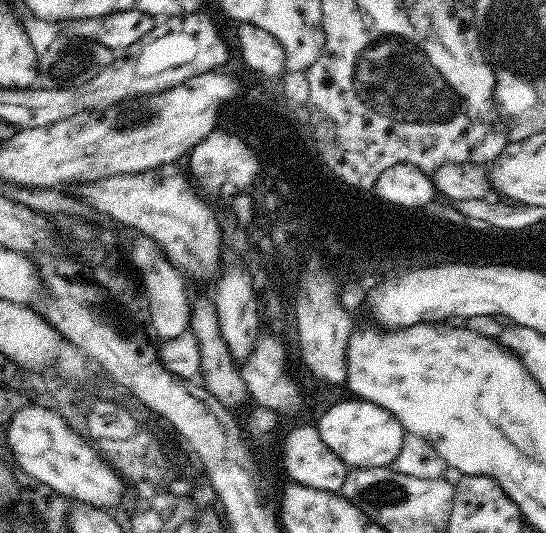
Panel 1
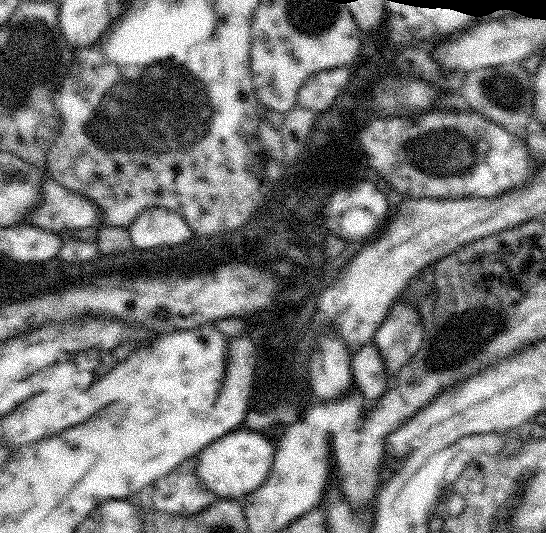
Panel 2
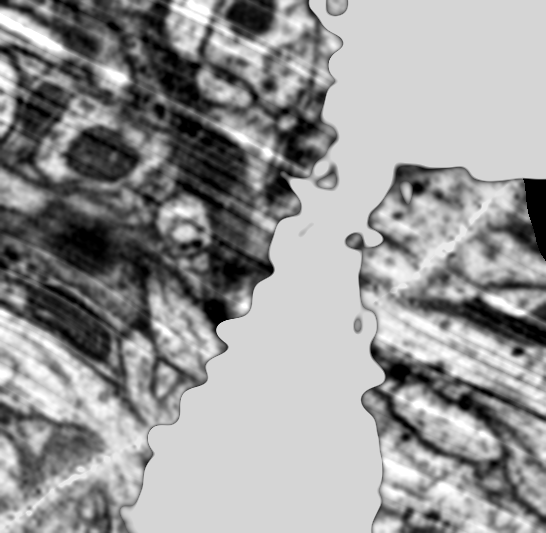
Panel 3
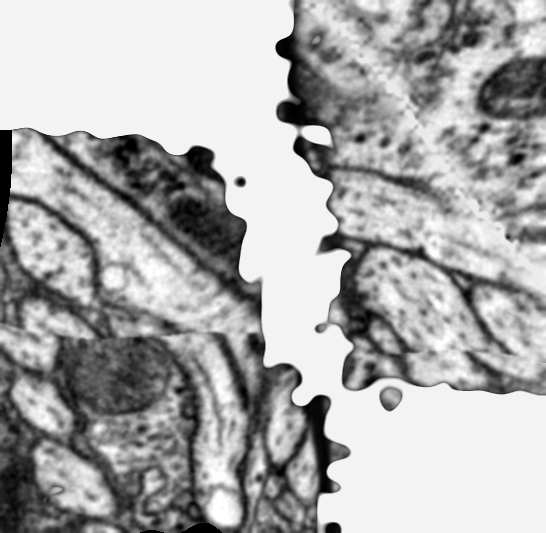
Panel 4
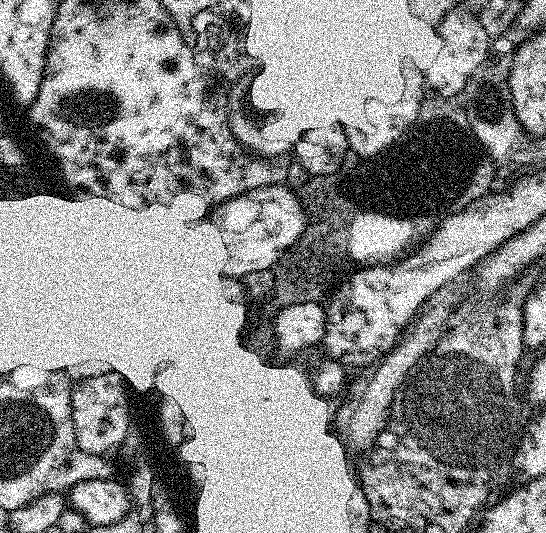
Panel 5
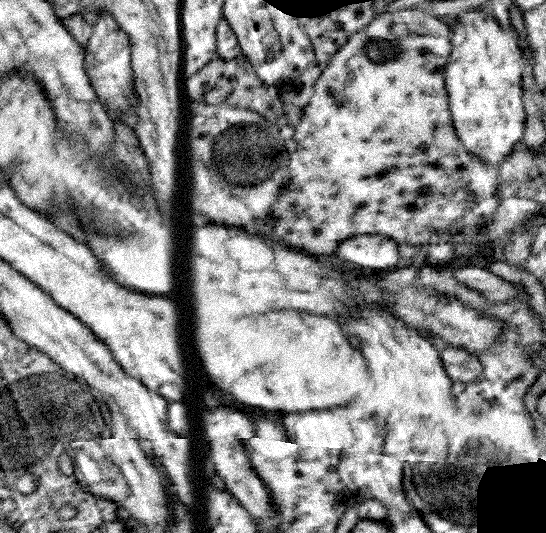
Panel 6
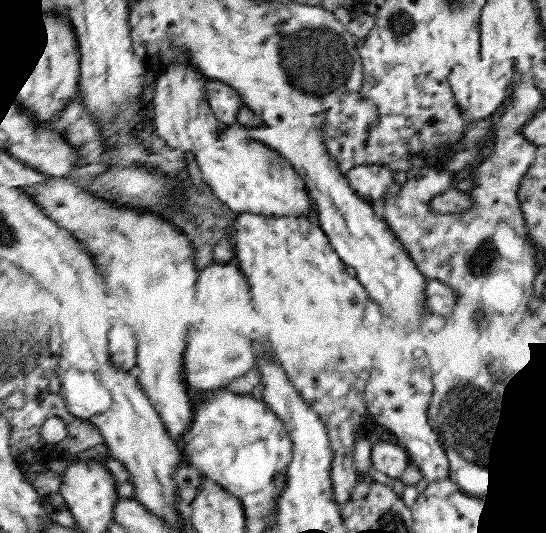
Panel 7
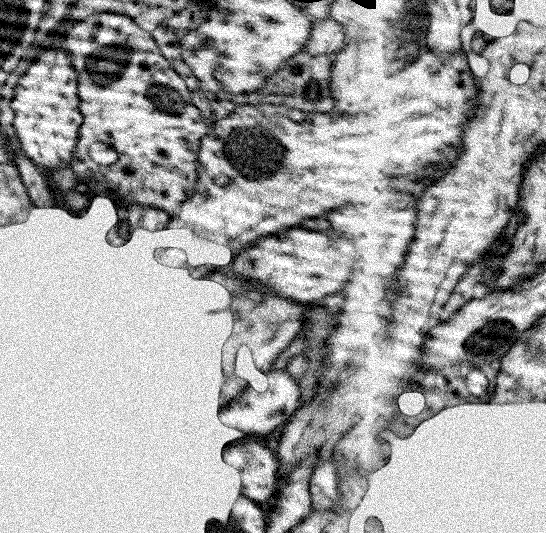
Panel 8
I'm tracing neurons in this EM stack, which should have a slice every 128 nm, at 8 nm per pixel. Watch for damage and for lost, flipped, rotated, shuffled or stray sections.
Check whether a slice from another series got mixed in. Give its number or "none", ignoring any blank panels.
none

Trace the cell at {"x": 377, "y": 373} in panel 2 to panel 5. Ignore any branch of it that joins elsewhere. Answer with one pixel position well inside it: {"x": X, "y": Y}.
{"x": 299, "y": 326}

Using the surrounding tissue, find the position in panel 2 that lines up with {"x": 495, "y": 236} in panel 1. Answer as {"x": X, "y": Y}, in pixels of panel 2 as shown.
{"x": 68, "y": 270}

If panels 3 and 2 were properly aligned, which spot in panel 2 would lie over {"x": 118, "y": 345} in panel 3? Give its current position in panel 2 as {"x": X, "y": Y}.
{"x": 418, "y": 348}

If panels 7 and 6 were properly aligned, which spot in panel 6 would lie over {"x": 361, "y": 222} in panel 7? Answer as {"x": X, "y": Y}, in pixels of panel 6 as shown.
{"x": 360, "y": 291}

